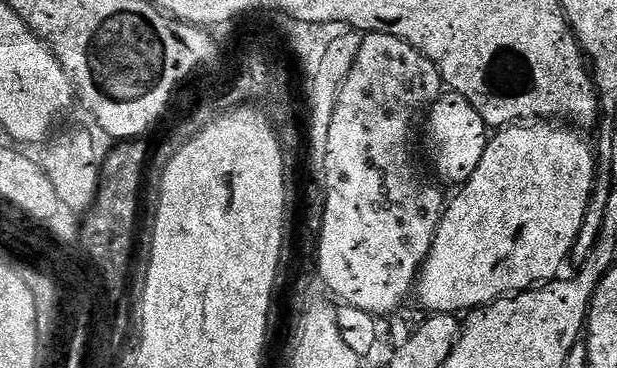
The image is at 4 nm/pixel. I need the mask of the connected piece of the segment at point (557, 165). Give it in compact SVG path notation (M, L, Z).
M515 123L509 127L503 127L493 134L486 142L484 159L480 159L480 167L472 171L472 175L461 186L462 189L453 198L449 198L448 204L442 214L442 221L438 224L438 230L434 236L434 242L430 248L430 254L426 256L426 262L422 265L421 274L416 282L416 297L422 300L422 305L431 314L452 313L465 314L471 309L479 309L482 305L490 305L493 301L499 301L501 297L508 297L521 293L523 289L532 289L545 285L559 276L562 264L566 256L574 249L578 236L582 233L582 224L586 221L586 212L590 209L590 196L594 193L594 176L598 173L598 161L586 142L585 132L571 127L566 123Z

